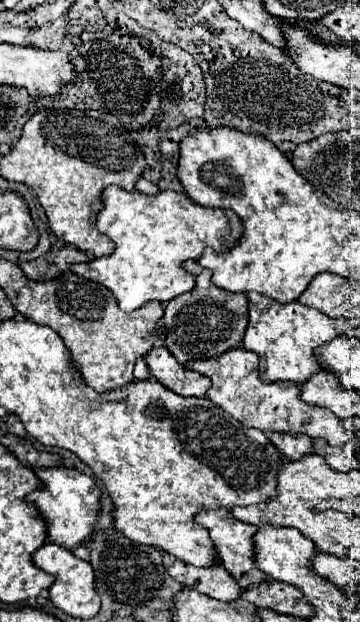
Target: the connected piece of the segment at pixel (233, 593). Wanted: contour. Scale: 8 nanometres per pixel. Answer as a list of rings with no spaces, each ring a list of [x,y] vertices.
[[[162,553],[162,561],[164,561],[164,567],[170,573],[170,577],[190,589],[196,589],[196,591],[210,595],[214,599],[220,599],[220,601],[234,601],[236,597],[240,597],[240,591],[242,591],[240,585],[224,569],[220,559],[216,559],[214,565],[208,565],[202,569],[182,563],[180,559],[176,559],[174,555],[168,555],[168,553]]]

